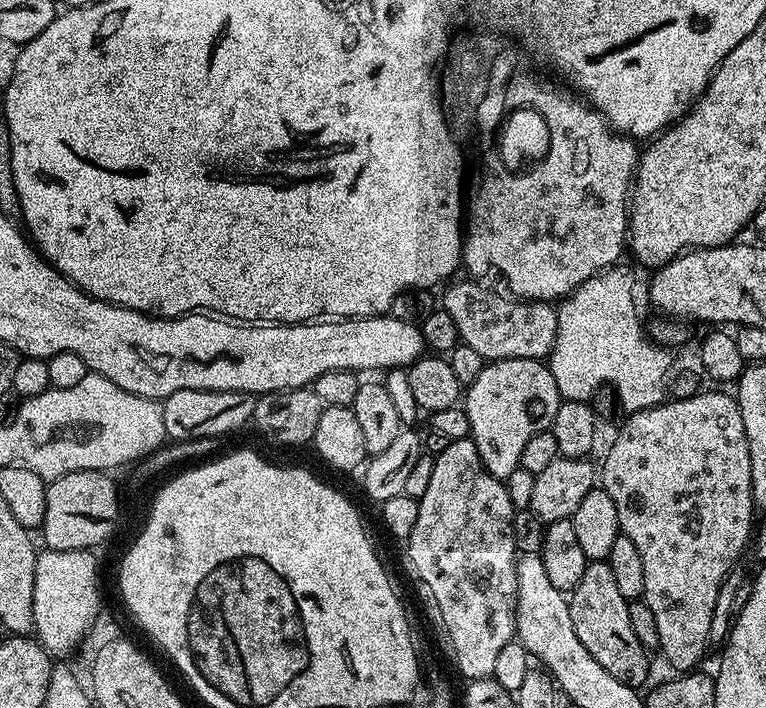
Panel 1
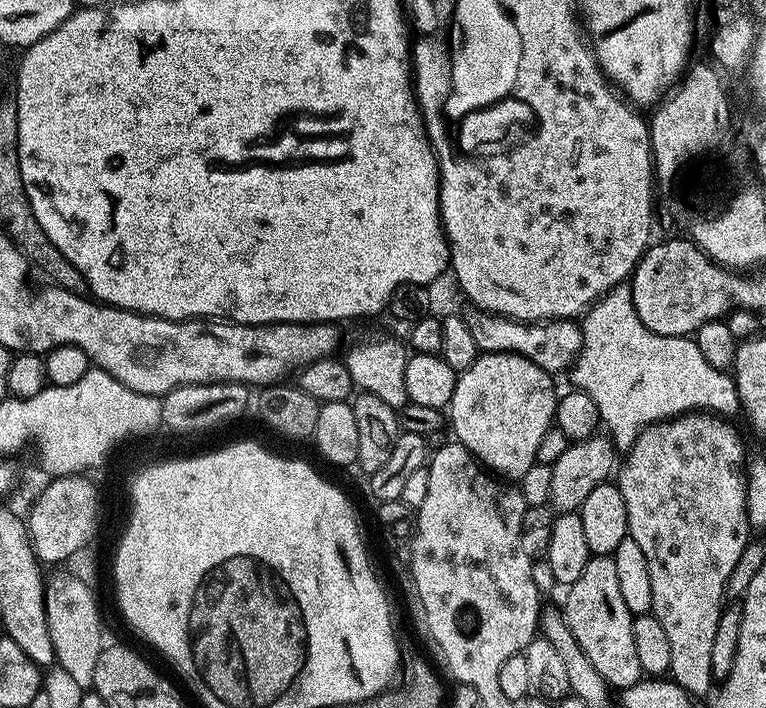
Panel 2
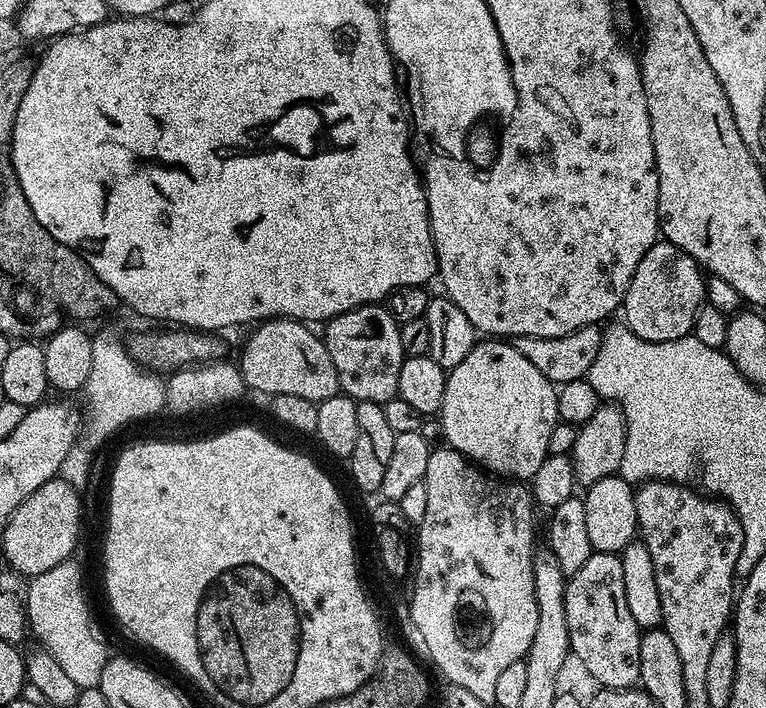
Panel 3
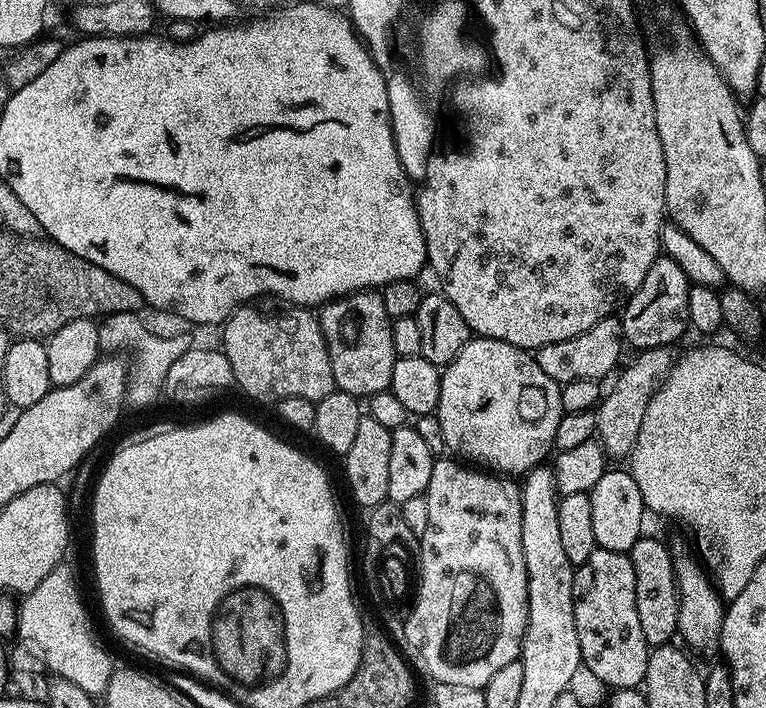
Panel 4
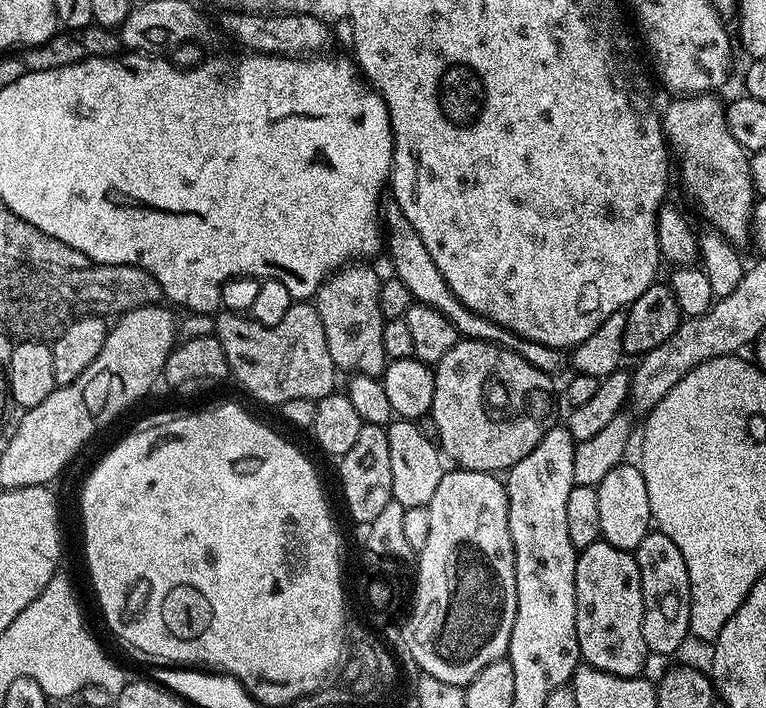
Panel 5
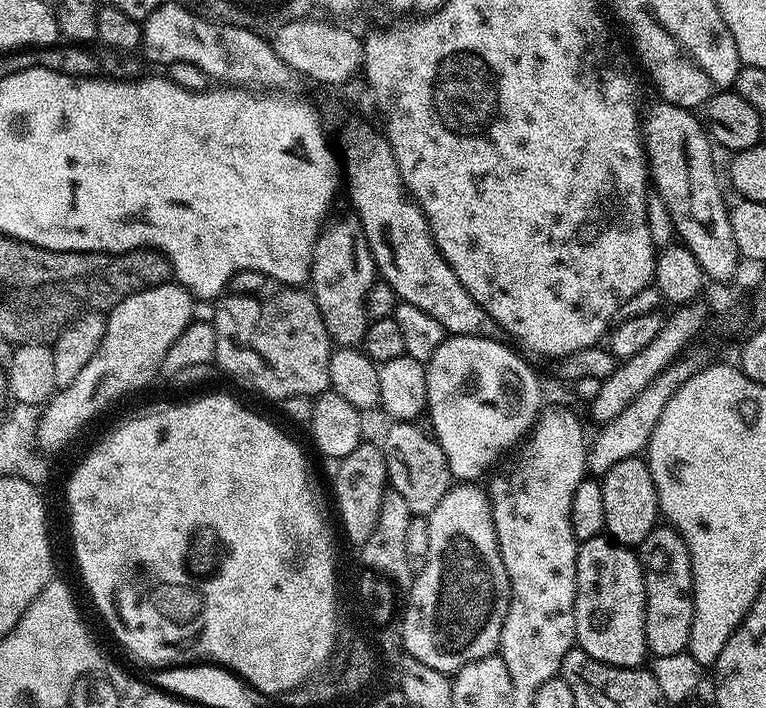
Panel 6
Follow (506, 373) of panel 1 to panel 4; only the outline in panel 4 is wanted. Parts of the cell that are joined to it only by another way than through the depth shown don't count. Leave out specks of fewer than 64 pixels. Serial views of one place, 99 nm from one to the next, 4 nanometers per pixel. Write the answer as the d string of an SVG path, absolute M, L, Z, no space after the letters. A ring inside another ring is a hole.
M485 336L469 340L466 346L443 369L440 378L440 397L434 420L440 423L440 436L444 444L457 457L479 466L492 474L503 474L508 478L520 478L539 468L554 448L554 433L565 412L560 397L561 385L550 378L550 374L538 366L531 351L514 346L510 342L491 340Z

